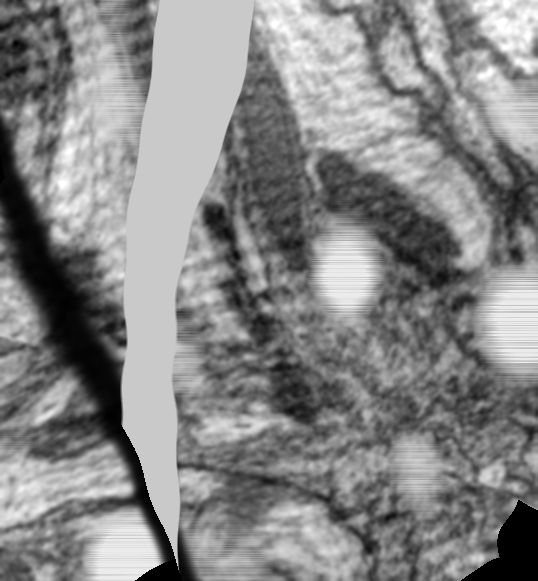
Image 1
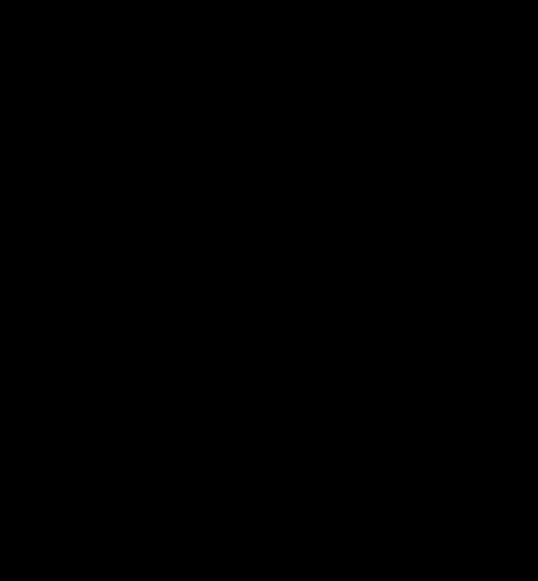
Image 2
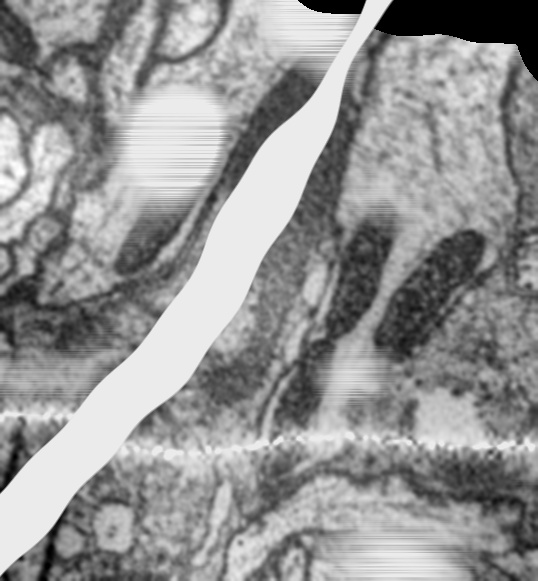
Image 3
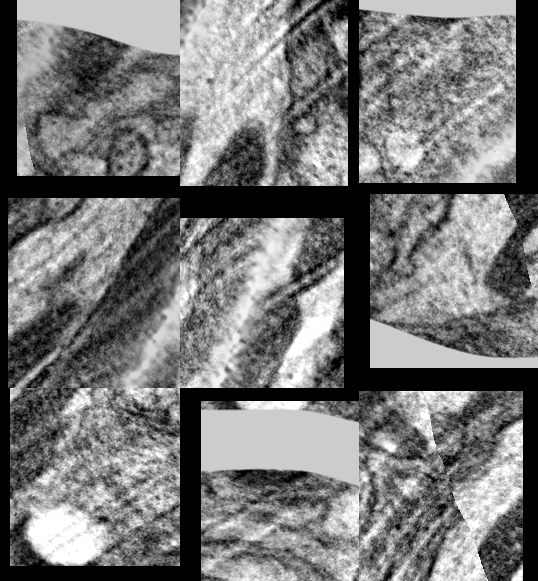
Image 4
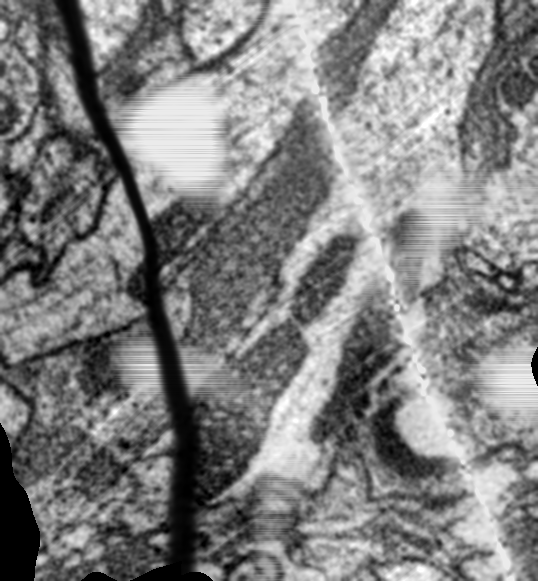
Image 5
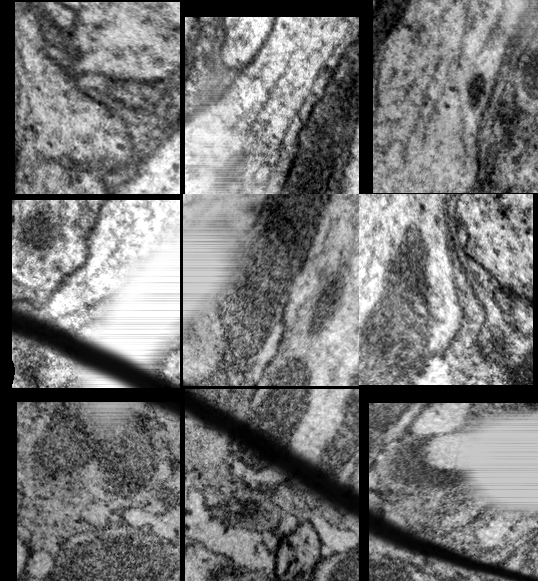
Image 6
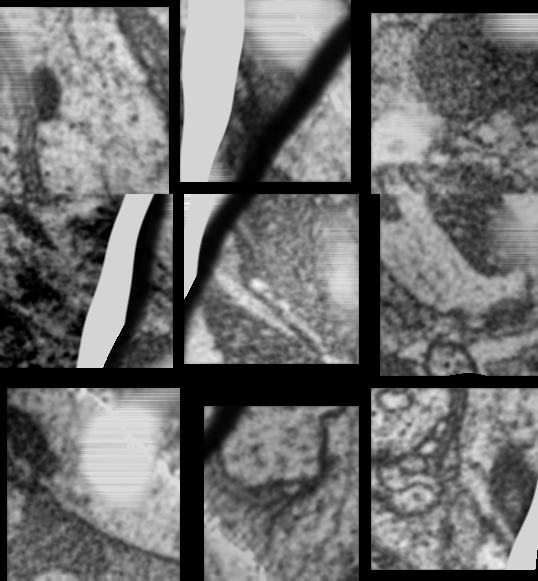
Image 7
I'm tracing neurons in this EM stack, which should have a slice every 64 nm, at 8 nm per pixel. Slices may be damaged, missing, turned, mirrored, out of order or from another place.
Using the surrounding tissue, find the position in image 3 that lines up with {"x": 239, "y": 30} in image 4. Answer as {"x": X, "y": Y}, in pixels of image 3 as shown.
{"x": 434, "y": 131}

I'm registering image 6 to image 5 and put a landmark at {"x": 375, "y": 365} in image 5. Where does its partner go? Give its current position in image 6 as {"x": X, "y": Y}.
{"x": 391, "y": 412}

